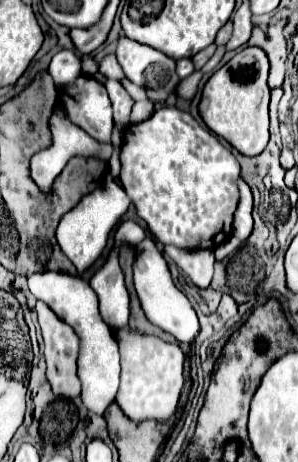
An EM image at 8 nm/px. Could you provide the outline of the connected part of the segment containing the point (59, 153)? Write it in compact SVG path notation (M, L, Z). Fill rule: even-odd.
M60 108L54 110L52 120L50 120L50 128L52 128L52 146L46 148L46 150L42 150L42 152L38 152L38 154L34 154L32 156L32 162L30 162L32 180L36 182L36 186L44 194L52 194L52 182L58 176L58 172L63 170L70 156L78 154L78 156L96 156L100 160L110 160L112 146L106 146L106 144L102 146L100 142L96 142L94 138L90 138L84 130L80 130L80 127L72 124L70 120L66 120L66 116L64 116L64 112Z

